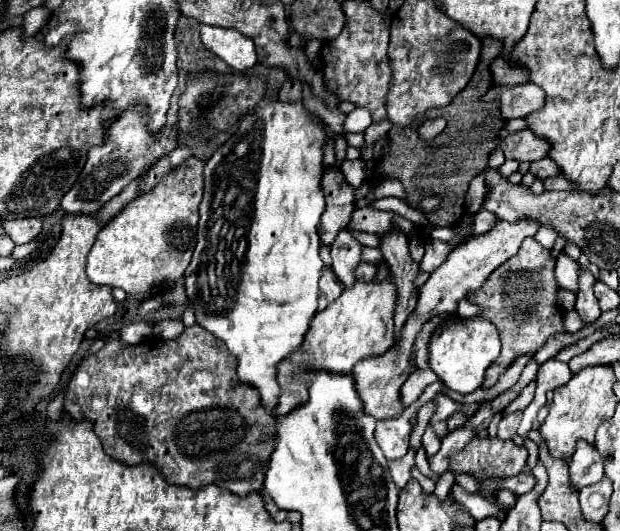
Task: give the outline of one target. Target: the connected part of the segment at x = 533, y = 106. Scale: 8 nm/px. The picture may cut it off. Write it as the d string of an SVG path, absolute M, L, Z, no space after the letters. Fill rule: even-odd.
M526 82L512 88L490 88L482 100L484 102L498 100L502 118L510 120L510 118L524 118L530 112L540 110L544 104L544 92L540 86Z

